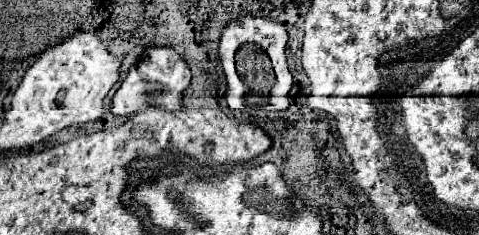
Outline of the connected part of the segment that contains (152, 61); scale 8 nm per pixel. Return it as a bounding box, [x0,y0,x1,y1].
[110,46,190,116]

